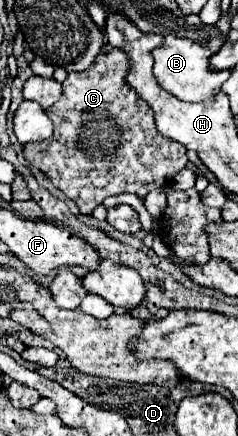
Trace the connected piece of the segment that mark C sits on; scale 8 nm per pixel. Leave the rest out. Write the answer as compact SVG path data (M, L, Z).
M104 46L88 70L70 72L62 82L60 100L46 110L48 118L54 122L54 134L50 140L40 144L26 144L24 158L34 168L42 170L50 182L62 190L82 214L92 214L92 210L104 202L108 196L118 196L132 192L138 198L144 198L150 190L168 186L172 178L186 166L184 146L164 138L154 126L154 114L146 102L128 86L128 60L124 50Z

